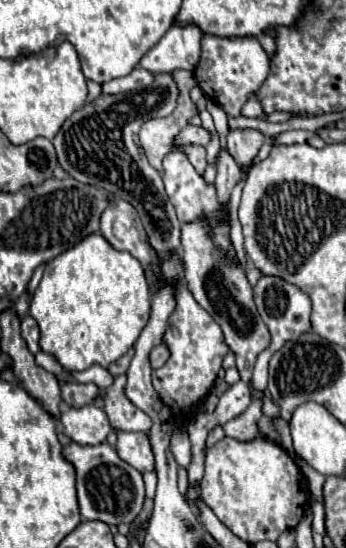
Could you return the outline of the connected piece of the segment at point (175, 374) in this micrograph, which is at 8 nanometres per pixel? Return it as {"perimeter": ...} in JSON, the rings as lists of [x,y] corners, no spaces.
{"perimeter":[[[176,250],[162,258],[162,276],[178,276],[178,296],[174,296],[176,308],[170,314],[166,332],[162,336],[162,342],[170,348],[170,358],[162,368],[152,370],[152,384],[162,402],[172,408],[174,416],[188,416],[190,406],[208,396],[230,348],[226,348],[226,342],[222,340],[222,328],[218,328],[216,320],[194,300],[194,296],[190,296],[184,278],[184,262]]]}

